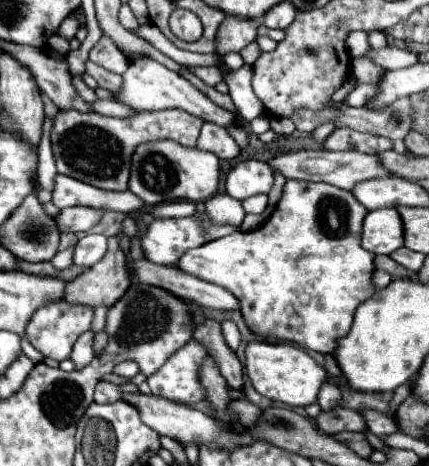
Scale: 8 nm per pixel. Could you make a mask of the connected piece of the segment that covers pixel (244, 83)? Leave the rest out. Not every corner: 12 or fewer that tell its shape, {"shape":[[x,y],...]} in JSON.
{"shape":[[252,67],[228,69],[222,77],[246,121],[264,113],[252,91]]}

